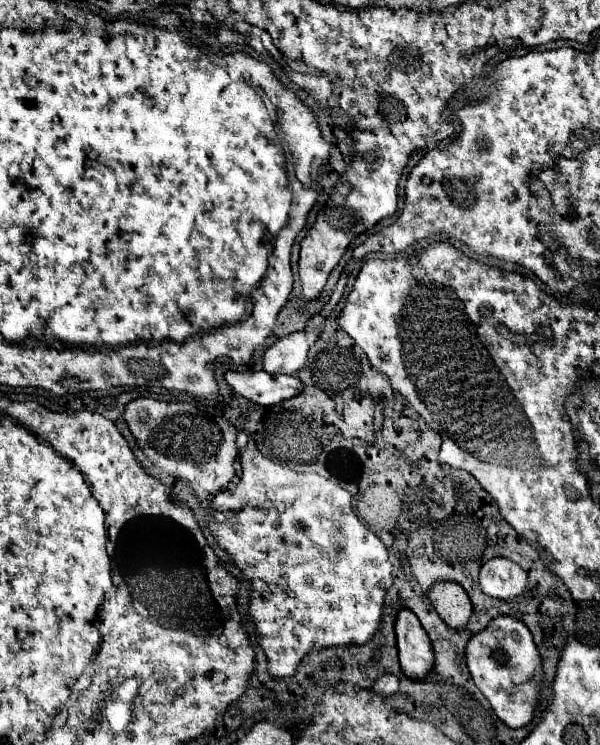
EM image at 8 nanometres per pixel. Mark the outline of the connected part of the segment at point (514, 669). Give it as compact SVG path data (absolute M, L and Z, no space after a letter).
M508 616L492 620L486 630L470 638L466 646L466 664L474 684L508 728L522 728L532 722L542 694L542 660L530 630L522 622Z

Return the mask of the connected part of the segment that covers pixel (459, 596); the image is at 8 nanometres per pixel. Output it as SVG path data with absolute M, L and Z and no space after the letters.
M438 582L430 590L430 600L440 618L452 630L464 630L472 616L472 604L462 586L454 582Z

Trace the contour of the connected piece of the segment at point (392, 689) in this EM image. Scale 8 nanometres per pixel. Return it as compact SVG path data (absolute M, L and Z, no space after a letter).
M382 674L376 682L374 682L374 688L372 688L376 694L388 698L388 696L394 696L398 694L398 678L392 676L392 674Z

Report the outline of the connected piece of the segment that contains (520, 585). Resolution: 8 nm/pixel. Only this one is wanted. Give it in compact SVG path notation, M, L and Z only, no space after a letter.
M492 558L480 570L482 592L498 600L516 600L524 594L528 574L512 560Z

